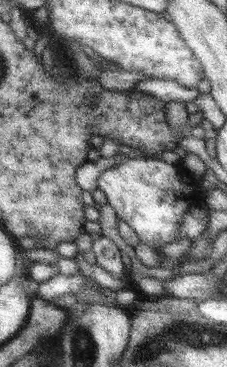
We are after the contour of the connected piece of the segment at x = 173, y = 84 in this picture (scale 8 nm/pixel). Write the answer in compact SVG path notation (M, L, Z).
M147 77L136 82L135 89L154 95L165 103L170 101L194 102L200 93L197 88L185 88L176 80L165 80L165 78L156 77L152 79Z

